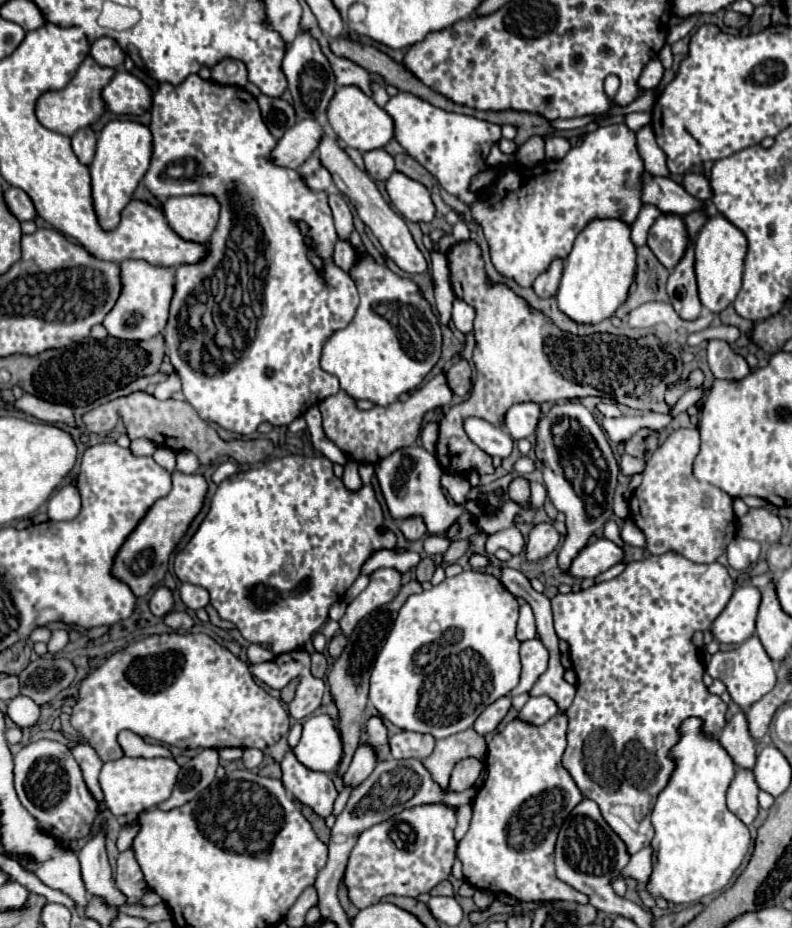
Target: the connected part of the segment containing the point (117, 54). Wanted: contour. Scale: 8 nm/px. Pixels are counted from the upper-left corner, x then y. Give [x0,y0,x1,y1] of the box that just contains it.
[91,38,125,68]

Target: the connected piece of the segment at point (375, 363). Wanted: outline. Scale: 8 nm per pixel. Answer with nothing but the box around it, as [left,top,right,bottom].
[321,230,443,406]

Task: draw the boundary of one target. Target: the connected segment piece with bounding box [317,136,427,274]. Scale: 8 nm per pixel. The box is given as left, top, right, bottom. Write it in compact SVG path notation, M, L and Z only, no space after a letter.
M323 136L323 140L321 140L321 144L319 144L317 150L319 150L321 162L329 168L335 186L351 200L351 204L355 206L359 218L375 234L375 238L383 246L383 250L389 256L389 260L393 260L407 274L421 274L421 272L425 272L427 270L427 260L421 254L421 250L417 248L417 244L415 244L415 240L413 240L413 236L411 236L405 220L397 212L393 212L389 208L389 204L385 202L385 198L381 196L381 192L377 190L375 182L369 178L369 174L363 172L363 170L359 170L353 164L353 160L347 156L347 152L339 146L337 138L333 138L333 136Z

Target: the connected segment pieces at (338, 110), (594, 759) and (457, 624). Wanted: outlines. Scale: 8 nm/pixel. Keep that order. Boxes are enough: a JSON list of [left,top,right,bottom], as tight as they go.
[[327,86,395,152],[553,552,735,854],[369,570,521,740]]

